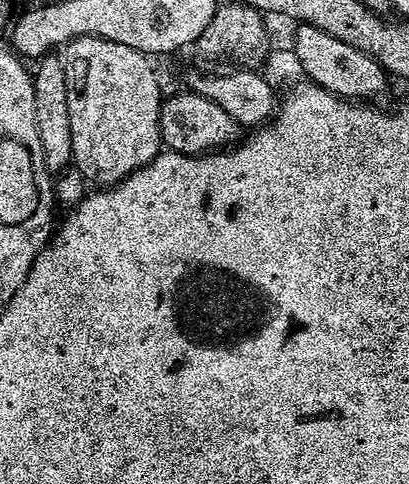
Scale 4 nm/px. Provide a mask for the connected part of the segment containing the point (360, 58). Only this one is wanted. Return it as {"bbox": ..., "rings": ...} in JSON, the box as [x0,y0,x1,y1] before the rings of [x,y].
{"bbox":[293,24,389,100],"rings":[[[301,24],[296,28],[298,30],[295,46],[293,45],[295,60],[296,63],[298,60],[302,70],[308,75],[306,77],[312,83],[345,99],[375,100],[375,97],[386,90],[389,78],[385,69],[366,52],[349,46],[310,24]]]}

